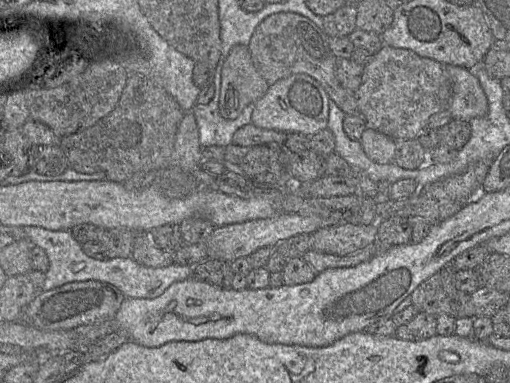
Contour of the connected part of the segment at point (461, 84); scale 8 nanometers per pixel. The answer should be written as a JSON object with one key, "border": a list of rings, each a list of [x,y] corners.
{"border":[[[446,65],[452,82],[452,99],[448,110],[453,120],[470,121],[488,113],[488,100],[473,70]]]}

